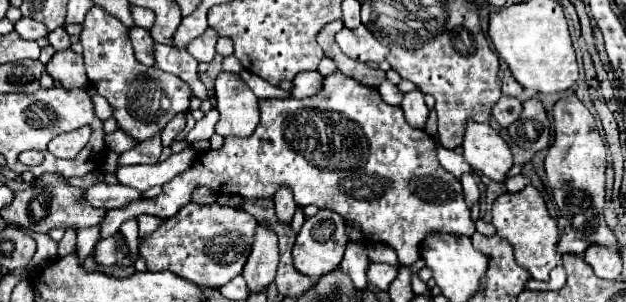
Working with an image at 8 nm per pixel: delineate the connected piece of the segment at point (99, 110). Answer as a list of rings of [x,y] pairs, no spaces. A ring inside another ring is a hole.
[[[89,89],[89,95],[93,99],[93,105],[95,105],[95,115],[105,121],[111,117],[111,105],[107,105],[107,99],[105,97],[99,97],[99,93],[93,93],[93,89]]]

